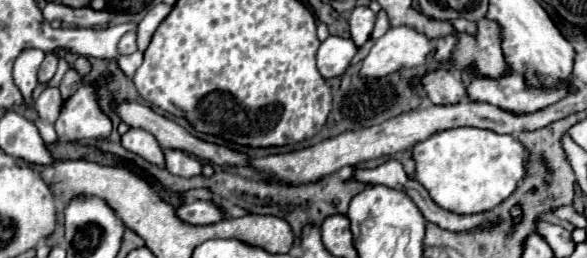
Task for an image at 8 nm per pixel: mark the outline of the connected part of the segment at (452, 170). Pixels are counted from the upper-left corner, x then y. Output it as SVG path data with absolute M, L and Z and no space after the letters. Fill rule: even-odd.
M457 127L457 129L447 129L441 133L431 135L429 139L417 143L411 149L411 155L417 163L415 167L415 177L417 181L429 191L431 199L453 213L481 213L497 207L501 201L505 201L519 185L519 181L527 173L527 149L521 141L517 141L513 135L501 135L489 129L477 129L477 127Z

